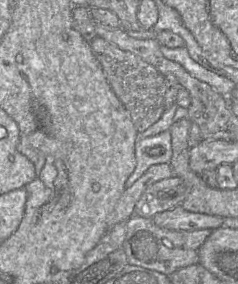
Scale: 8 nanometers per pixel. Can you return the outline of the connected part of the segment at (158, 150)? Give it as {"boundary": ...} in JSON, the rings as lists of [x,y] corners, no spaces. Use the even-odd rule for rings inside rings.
{"boundary":[[[169,130],[151,137],[138,138],[135,143],[136,167],[125,182],[125,188],[133,185],[149,167],[169,163],[171,156],[172,145]]]}

